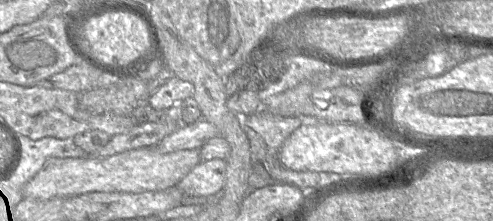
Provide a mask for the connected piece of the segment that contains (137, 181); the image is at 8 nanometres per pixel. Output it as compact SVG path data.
M220 135L206 141L200 148L163 150L163 141L137 148L113 152L107 156L80 155L49 160L23 187L23 197L67 197L87 189L140 192L158 190L178 184L201 161L228 159L230 145Z

